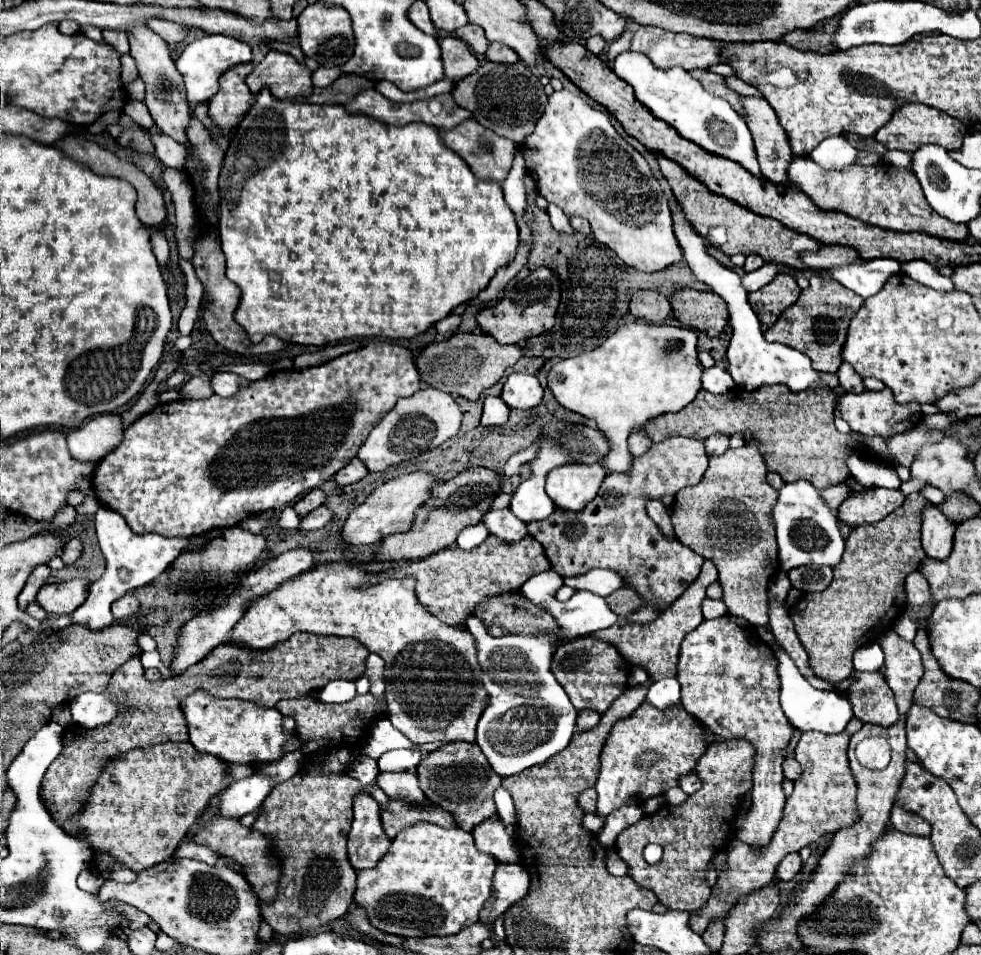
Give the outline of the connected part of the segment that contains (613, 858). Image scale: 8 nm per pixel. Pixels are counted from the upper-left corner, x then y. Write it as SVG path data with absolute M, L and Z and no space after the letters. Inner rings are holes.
M610 849L608 851L608 855L606 855L606 867L608 867L608 871L612 873L612 875L626 875L628 871L628 867L626 867L626 863L622 861L622 859L618 859L618 855L616 855L616 851L614 849Z

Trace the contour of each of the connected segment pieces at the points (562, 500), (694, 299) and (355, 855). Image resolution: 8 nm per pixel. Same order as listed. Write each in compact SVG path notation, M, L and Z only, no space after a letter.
M564 465L552 469L546 477L546 493L556 507L564 511L580 511L588 505L604 481L602 465Z
M682 289L674 297L670 297L674 307L674 317L690 329L698 329L708 333L710 337L718 337L728 323L728 305L720 295Z
M358 793L354 801L354 821L348 835L348 859L354 869L374 867L390 849L390 837L384 833L380 823L378 803L366 795Z

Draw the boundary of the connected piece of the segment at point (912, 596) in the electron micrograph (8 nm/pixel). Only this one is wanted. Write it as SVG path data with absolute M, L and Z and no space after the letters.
M916 571L906 577L906 597L908 597L908 607L920 607L930 601L930 591L928 591L928 581L926 577Z

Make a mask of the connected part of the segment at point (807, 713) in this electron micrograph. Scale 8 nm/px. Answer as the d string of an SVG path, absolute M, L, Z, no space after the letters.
M772 643L772 651L776 655L778 661L778 675L780 675L780 703L784 709L784 715L788 717L788 721L792 723L794 729L798 731L820 731L820 733L842 733L848 725L848 721L854 717L852 713L852 705L848 701L848 697L838 695L836 691L820 691L814 689L798 671L798 667L794 665L792 657L778 645Z

